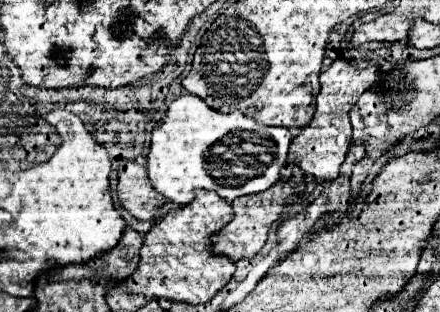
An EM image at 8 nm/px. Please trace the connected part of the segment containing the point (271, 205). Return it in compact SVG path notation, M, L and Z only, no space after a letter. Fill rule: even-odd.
M293 178L289 182L283 182L279 180L277 184L273 184L267 192L261 192L261 194L255 194L255 196L243 196L243 198L237 198L233 202L233 210L235 210L235 218L219 232L215 234L215 250L221 252L221 254L227 254L229 258L233 260L239 260L239 258L253 258L265 244L267 240L267 230L269 226L281 218L283 214L283 208L293 200L293 196L301 194L305 190L305 182L301 178Z

